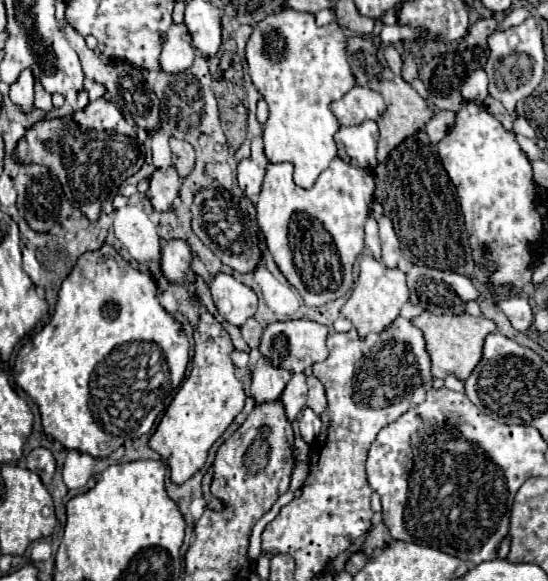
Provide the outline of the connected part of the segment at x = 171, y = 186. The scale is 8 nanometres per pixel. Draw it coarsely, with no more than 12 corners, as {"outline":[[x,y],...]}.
{"outline":[[174,166],[150,176],[150,202],[156,212],[172,210],[180,178]]}

